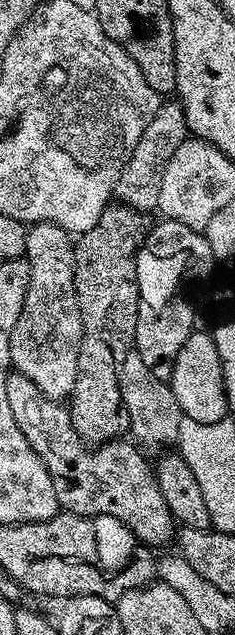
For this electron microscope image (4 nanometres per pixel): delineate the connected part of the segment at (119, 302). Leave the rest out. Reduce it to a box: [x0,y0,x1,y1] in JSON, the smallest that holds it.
[69,205,148,445]

